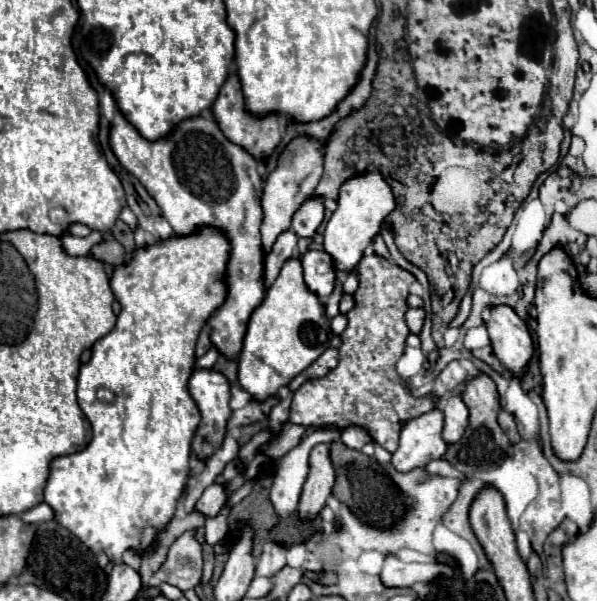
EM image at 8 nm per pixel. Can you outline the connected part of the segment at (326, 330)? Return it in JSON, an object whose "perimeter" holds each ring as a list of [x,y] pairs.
{"perimeter":[[[290,258],[272,288],[266,292],[264,302],[250,318],[242,350],[238,354],[238,386],[256,402],[276,396],[282,386],[288,386],[296,374],[306,370],[330,346],[332,336],[334,334],[328,318],[324,318],[324,308],[318,296],[304,284],[300,260]]]}

